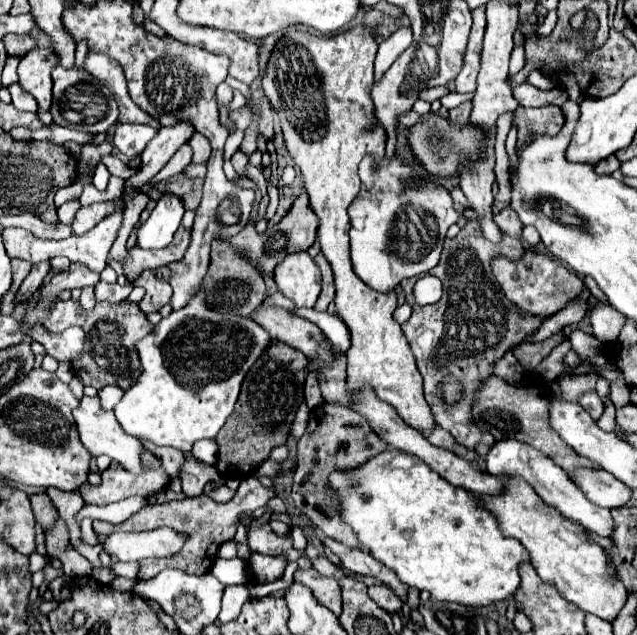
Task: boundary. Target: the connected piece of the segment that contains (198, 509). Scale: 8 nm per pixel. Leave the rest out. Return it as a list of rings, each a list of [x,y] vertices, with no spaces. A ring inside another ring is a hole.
[[[249,475],[247,479],[241,481],[235,497],[229,503],[215,503],[207,495],[199,495],[199,497],[191,497],[191,499],[183,499],[183,501],[147,505],[145,509],[141,509],[131,519],[127,519],[125,523],[119,523],[119,525],[105,523],[105,521],[93,521],[93,529],[101,539],[107,539],[115,531],[149,531],[149,529],[157,529],[157,527],[171,527],[177,533],[187,535],[187,541],[183,543],[181,551],[175,553],[175,557],[148,558],[148,560],[140,561],[141,568],[137,577],[151,579],[167,567],[183,569],[183,571],[195,573],[195,575],[203,575],[211,569],[211,565],[217,557],[217,551],[219,551],[219,545],[223,541],[233,539],[237,525],[239,525],[239,515],[255,511],[259,507],[265,507],[271,497],[275,497],[275,491],[265,489],[255,475]]]

